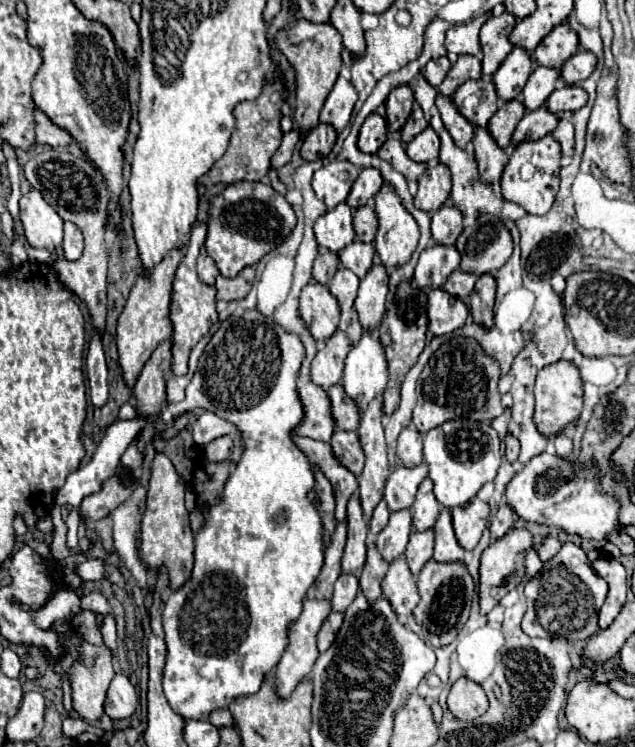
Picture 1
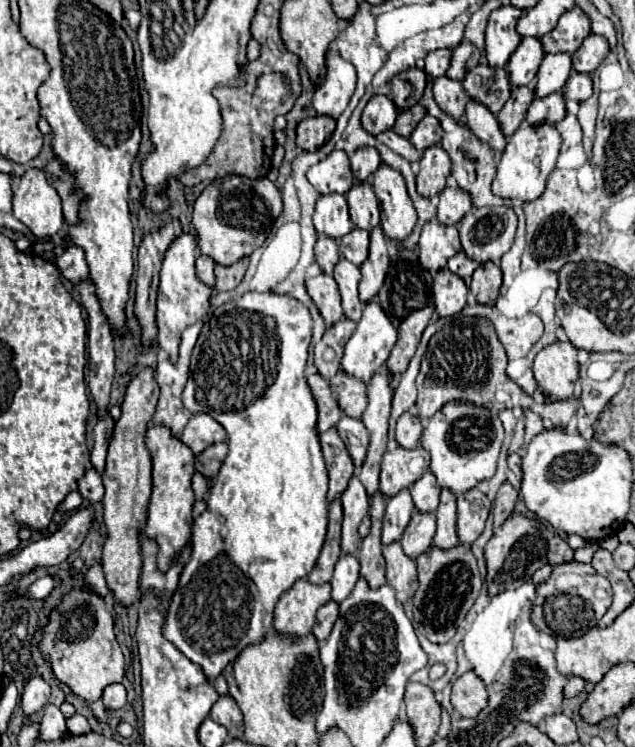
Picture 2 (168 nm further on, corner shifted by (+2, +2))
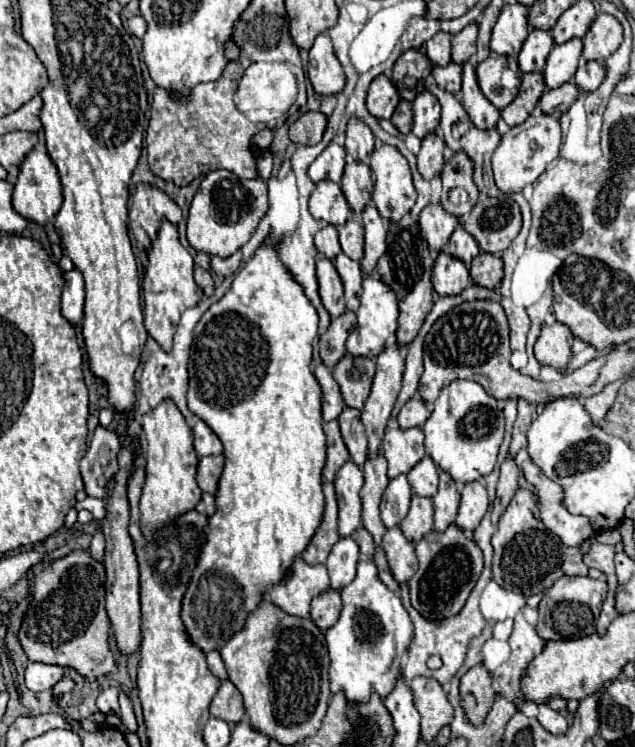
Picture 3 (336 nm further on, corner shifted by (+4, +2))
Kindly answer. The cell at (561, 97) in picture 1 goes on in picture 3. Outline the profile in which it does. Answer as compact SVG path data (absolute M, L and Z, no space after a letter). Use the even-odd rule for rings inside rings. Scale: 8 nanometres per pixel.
M582 61L576 71L576 85L582 91L594 91L600 87L600 83L606 79L606 67L598 61Z

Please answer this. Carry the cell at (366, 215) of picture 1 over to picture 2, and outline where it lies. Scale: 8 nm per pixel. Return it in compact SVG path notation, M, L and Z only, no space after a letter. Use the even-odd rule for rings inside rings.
M370 183L354 185L346 193L346 201L350 207L350 219L358 229L372 231L380 223L380 205L372 191Z

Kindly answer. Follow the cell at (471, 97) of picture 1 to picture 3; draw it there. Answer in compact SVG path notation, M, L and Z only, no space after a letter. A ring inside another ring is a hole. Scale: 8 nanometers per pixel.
M502 55L502 57L488 57L486 61L476 65L480 89L486 95L486 99L498 109L504 109L506 105L510 105L518 95L518 87L506 91L506 87L502 85L502 73L506 71L506 63L508 63L508 57Z

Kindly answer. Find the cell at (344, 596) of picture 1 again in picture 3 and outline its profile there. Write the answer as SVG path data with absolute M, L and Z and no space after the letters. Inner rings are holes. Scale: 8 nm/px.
M340 537L338 543L332 547L330 557L326 561L332 589L340 591L348 583L352 583L356 575L358 559L360 559L360 551L358 551L356 541L352 537Z

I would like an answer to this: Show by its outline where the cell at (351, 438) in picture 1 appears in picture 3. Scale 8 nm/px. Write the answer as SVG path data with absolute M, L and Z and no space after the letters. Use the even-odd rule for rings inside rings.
M344 407L344 411L338 417L338 423L352 461L356 465L362 465L368 455L368 439L364 433L364 425L360 423L360 411L352 407Z

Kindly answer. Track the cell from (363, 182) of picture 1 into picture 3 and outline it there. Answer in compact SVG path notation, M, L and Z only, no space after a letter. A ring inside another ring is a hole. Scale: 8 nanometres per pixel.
M352 117L346 125L346 153L356 161L366 161L374 149L374 135L366 123Z

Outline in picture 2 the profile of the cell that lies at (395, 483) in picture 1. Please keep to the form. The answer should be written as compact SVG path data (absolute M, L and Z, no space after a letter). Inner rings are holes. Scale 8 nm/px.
M418 447L418 449L402 449L388 451L382 461L382 473L380 473L380 493L384 497L394 497L402 489L410 489L426 471L428 471L430 455Z

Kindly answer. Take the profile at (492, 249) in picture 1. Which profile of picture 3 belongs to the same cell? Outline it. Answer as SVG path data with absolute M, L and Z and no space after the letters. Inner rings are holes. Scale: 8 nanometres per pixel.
M482 195L470 215L464 217L464 223L482 251L498 255L520 233L522 213L520 205L510 195Z

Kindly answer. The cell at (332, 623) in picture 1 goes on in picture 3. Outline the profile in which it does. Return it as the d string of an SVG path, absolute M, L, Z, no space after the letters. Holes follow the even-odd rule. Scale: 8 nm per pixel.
M328 589L328 591L324 591L312 599L310 617L322 631L326 631L340 617L340 607L342 607L340 591Z

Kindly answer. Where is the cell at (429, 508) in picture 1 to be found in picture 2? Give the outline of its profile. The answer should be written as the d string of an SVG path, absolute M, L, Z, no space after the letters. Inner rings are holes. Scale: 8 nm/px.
M426 471L410 489L414 507L418 511L426 511L426 513L434 513L438 507L438 497L440 497L440 487L436 485L436 477Z

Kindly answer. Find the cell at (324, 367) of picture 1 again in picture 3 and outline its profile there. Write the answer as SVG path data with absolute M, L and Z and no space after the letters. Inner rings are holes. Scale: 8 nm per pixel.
M344 311L338 319L332 319L328 331L320 335L320 357L326 367L334 367L346 353L346 339L356 327L356 313Z

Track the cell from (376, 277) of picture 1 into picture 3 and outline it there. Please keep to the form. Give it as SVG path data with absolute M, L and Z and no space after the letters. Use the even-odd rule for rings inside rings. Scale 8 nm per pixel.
M370 203L364 207L360 219L366 233L366 249L364 249L364 259L360 261L360 265L364 273L372 273L376 269L378 259L386 251L386 229L384 229L380 213Z

